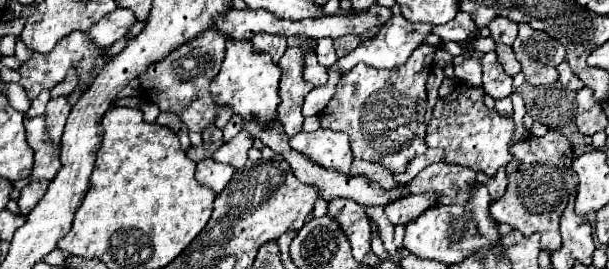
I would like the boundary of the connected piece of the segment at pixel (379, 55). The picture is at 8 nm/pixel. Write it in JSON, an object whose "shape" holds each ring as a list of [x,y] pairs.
{"shape":[[[391,17],[391,19],[379,29],[379,33],[377,33],[375,37],[363,41],[363,43],[361,43],[357,49],[353,49],[349,55],[341,57],[341,59],[333,65],[333,69],[339,69],[341,73],[347,73],[347,71],[351,71],[357,63],[375,65],[377,69],[393,69],[393,67],[399,67],[399,65],[403,65],[403,63],[411,57],[411,53],[415,51],[415,47],[423,45],[423,41],[425,41],[425,37],[427,37],[429,33],[431,33],[431,25],[411,23],[411,21],[403,19],[403,17]]]}

